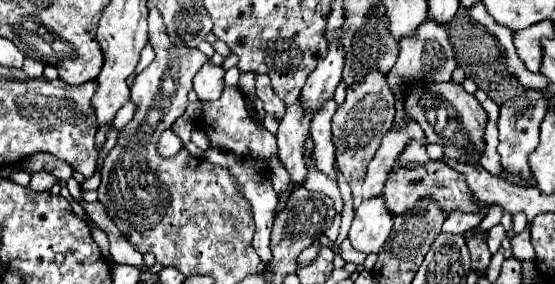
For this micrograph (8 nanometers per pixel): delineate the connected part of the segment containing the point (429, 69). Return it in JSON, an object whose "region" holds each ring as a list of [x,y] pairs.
{"region":[[[432,18],[424,20],[416,28],[416,34],[412,34],[412,38],[402,38],[400,40],[400,56],[398,56],[394,68],[386,76],[392,92],[396,94],[396,118],[394,118],[394,128],[396,130],[412,120],[402,108],[404,82],[412,82],[412,80],[418,80],[418,82],[446,82],[446,80],[452,78],[454,68],[456,68],[456,60],[454,60],[452,46],[448,42],[446,28],[442,24],[436,24],[436,20],[432,20]]]}

